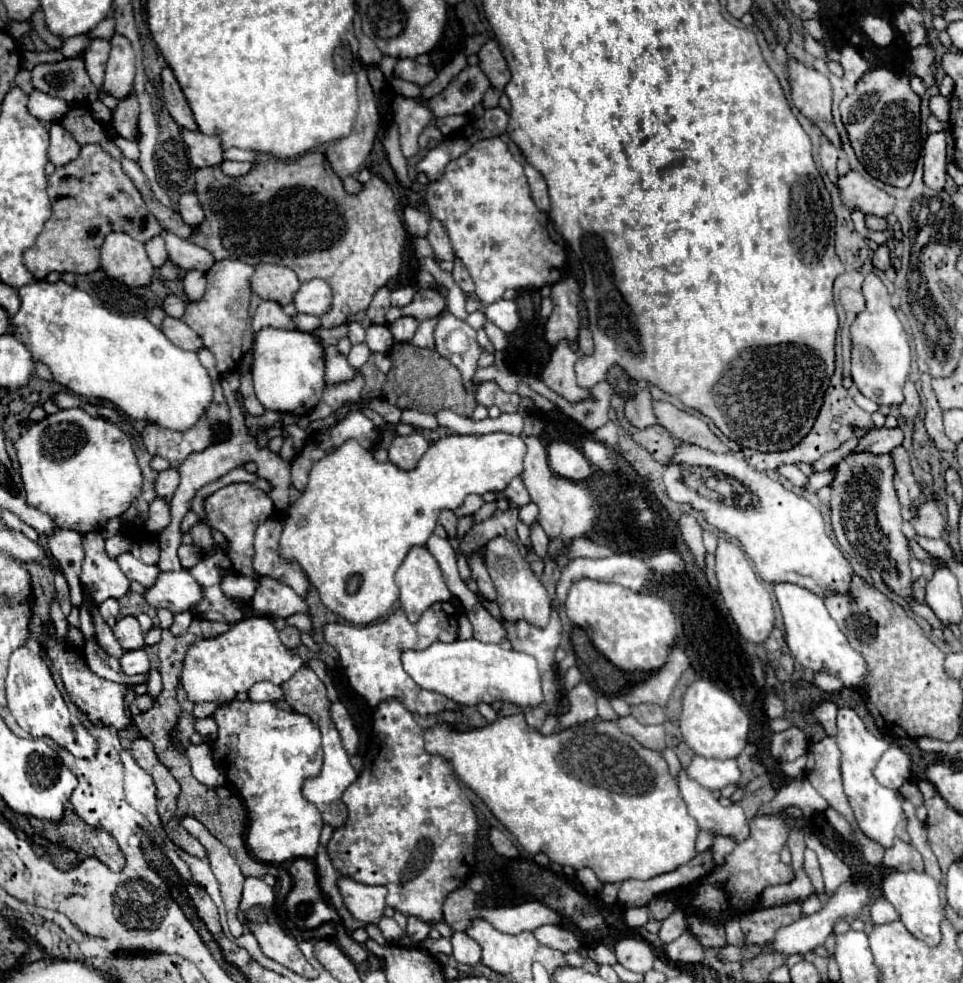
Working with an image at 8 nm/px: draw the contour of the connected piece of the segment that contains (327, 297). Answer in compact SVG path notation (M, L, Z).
M311 279L301 283L299 291L293 297L293 305L299 313L321 317L331 305L331 289L321 279Z

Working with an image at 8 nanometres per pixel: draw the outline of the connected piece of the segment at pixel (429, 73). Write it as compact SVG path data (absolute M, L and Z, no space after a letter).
M405 59L405 61L397 61L397 67L395 67L395 75L399 79L407 79L419 87L427 85L429 81L435 79L435 69L431 69L429 65L419 65L417 61L413 59Z

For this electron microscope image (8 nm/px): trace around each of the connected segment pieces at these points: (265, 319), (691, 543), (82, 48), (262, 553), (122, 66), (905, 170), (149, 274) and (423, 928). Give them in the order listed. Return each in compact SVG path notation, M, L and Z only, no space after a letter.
M261 301L261 305L257 307L255 317L253 317L253 331L257 333L265 325L273 325L277 329L295 329L293 319L283 313L277 301Z
M683 515L681 521L679 521L679 527L681 527L681 533L683 533L683 539L687 543L687 547L691 549L693 557L695 557L695 563L705 569L705 547L703 547L703 541L701 541L701 527L697 525L695 517L693 515Z
M89 35L71 37L71 39L65 39L65 41L63 41L61 53L63 53L67 59L77 59L77 57L83 57L83 53L89 49L89 45L91 45L91 37L89 37Z
M271 515L259 523L253 569L257 575L277 579L283 585L289 585L297 595L305 597L309 589L305 573L295 561L289 561L279 555L281 531L283 531L283 521L277 515Z
M111 37L111 53L107 61L103 93L113 95L117 101L129 97L133 93L135 79L135 55L125 37Z
M887 69L867 71L853 95L847 95L839 109L843 125L849 133L853 151L865 171L885 185L905 189L911 185L917 157L921 153L919 135L919 103L921 99L911 91L905 75L895 75Z
M111 233L105 239L105 245L101 247L101 267L107 275L129 287L151 285L155 273L145 247L127 233Z
M409 917L409 921L407 921L407 935L415 941L415 943L421 943L427 935L429 935L429 931L431 931L431 927L429 925L425 925L423 921L419 921L417 917Z

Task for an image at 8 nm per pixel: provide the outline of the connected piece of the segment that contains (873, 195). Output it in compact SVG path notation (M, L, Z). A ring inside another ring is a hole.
M849 171L847 175L839 177L839 195L843 205L853 211L859 209L865 215L887 217L893 211L893 197L865 181L859 173Z

